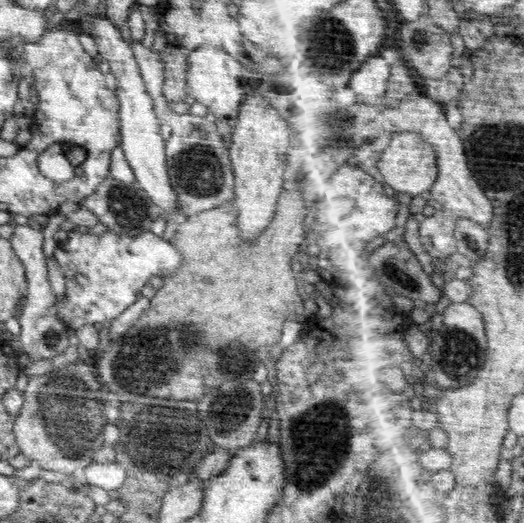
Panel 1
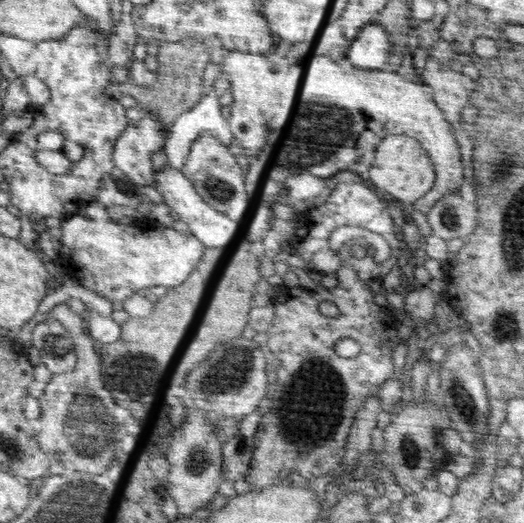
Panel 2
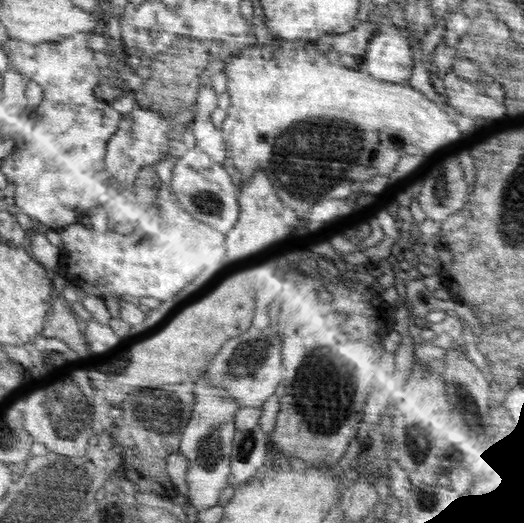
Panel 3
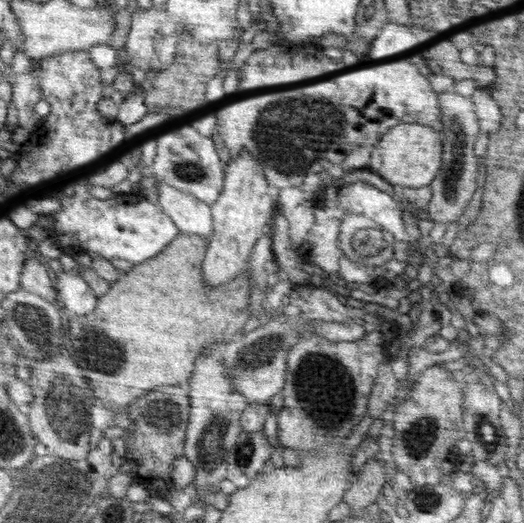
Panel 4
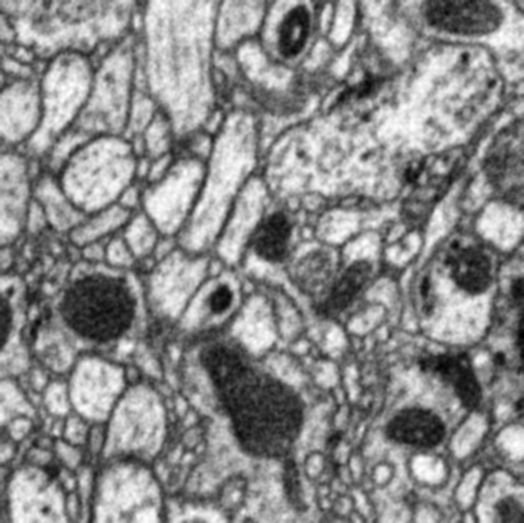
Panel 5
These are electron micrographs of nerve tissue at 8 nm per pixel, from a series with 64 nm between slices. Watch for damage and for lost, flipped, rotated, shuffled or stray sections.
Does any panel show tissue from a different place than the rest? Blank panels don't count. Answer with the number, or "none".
5

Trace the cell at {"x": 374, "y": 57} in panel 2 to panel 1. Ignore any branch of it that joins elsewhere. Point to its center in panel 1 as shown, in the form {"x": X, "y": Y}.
{"x": 371, "y": 81}

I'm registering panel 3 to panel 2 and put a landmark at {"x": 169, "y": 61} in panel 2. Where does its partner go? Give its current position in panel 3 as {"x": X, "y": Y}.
{"x": 164, "y": 66}

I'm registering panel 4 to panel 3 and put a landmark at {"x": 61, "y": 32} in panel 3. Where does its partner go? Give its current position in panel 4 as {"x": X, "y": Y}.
{"x": 69, "y": 44}

